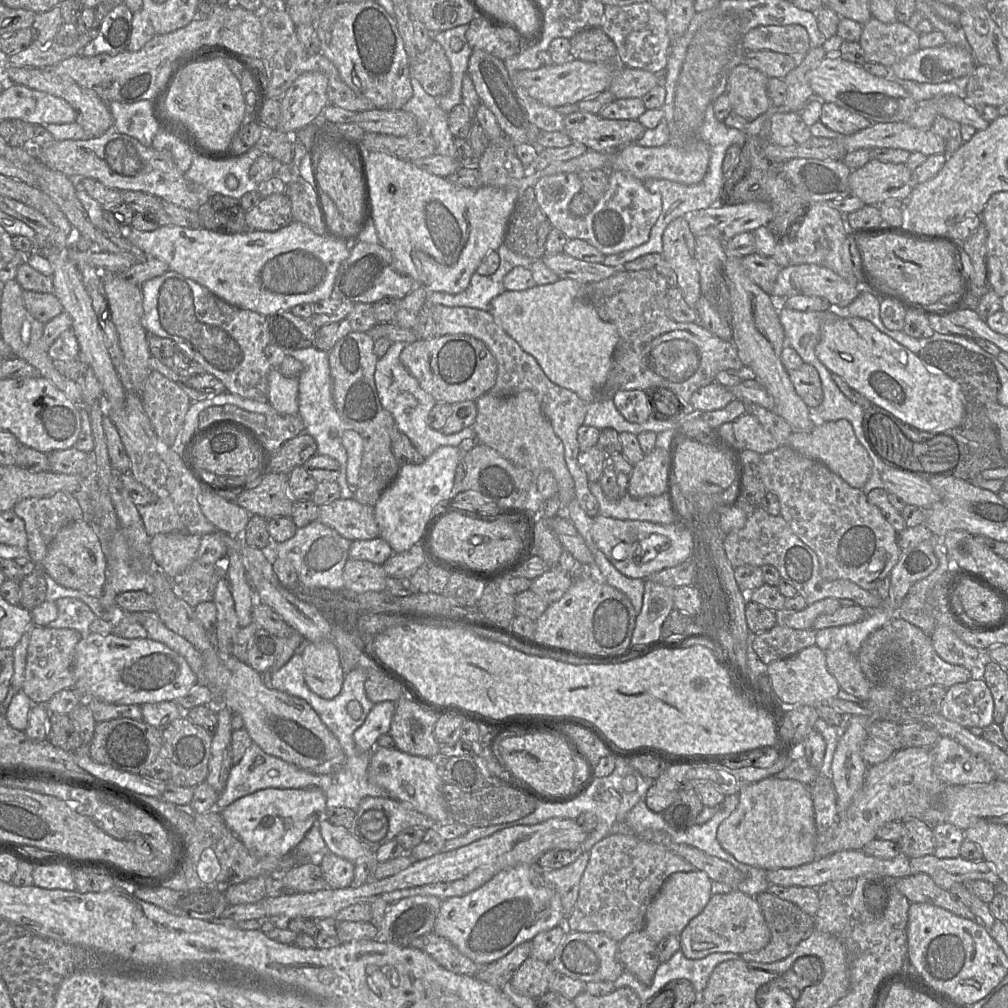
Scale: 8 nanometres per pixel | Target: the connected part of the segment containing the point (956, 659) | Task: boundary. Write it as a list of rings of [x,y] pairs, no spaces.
[[[936,626],[929,635],[934,650],[945,662],[962,666],[972,673],[972,679],[982,679],[984,668],[978,668],[979,650],[962,641],[947,626]]]

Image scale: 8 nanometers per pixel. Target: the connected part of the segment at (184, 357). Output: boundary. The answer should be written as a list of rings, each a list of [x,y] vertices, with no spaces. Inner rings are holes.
[[[148,334],[151,356],[158,358],[166,366],[181,375],[201,375],[207,373],[203,367],[191,359],[172,339]]]

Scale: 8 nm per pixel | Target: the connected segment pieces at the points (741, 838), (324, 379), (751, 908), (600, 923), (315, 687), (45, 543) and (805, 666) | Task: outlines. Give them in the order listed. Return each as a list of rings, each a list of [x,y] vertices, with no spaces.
[[[772,776],[744,787],[738,796],[736,809],[717,830],[719,844],[738,862],[768,871],[798,867],[816,859],[815,813],[807,786]]]
[[[315,346],[289,351],[290,356],[299,360],[304,365],[303,371],[298,376],[298,413],[304,422],[305,432],[315,439],[318,454],[327,455],[337,460],[340,472],[336,482],[340,487],[340,498],[351,499],[354,498],[355,488],[348,484],[346,478],[347,453],[341,441],[343,433],[351,428],[350,424],[339,416],[333,401],[333,383],[328,353],[329,351],[320,350]]]
[[[737,889],[726,894],[712,894],[703,910],[680,934],[680,950],[688,959],[702,959],[712,953],[744,954],[764,948],[770,941],[770,930],[755,897]]]
[[[609,835],[590,851],[576,904],[564,921],[566,931],[602,932],[619,943],[628,934],[644,929],[647,907],[671,874],[693,870],[691,863],[659,844],[636,836]]]
[[[306,642],[300,652],[308,687],[321,698],[336,697],[342,690],[345,673],[334,642]]]
[[[60,491],[47,498],[29,498],[18,502],[12,511],[20,517],[25,524],[27,535],[27,551],[30,559],[41,566],[47,549],[57,533],[69,523],[84,519],[79,502],[69,492]]]
[[[816,645],[807,647],[790,657],[772,662],[768,665],[767,674],[777,700],[785,707],[817,707],[827,704],[828,701],[837,697],[840,691],[837,680],[827,669],[824,651]]]

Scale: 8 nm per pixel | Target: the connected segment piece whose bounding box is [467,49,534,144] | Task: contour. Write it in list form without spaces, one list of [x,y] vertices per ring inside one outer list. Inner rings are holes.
[[[473,49],[468,63],[468,71],[480,102],[496,117],[503,133],[515,144],[530,143],[528,127],[530,125],[526,108],[516,92],[503,60],[479,49]]]

